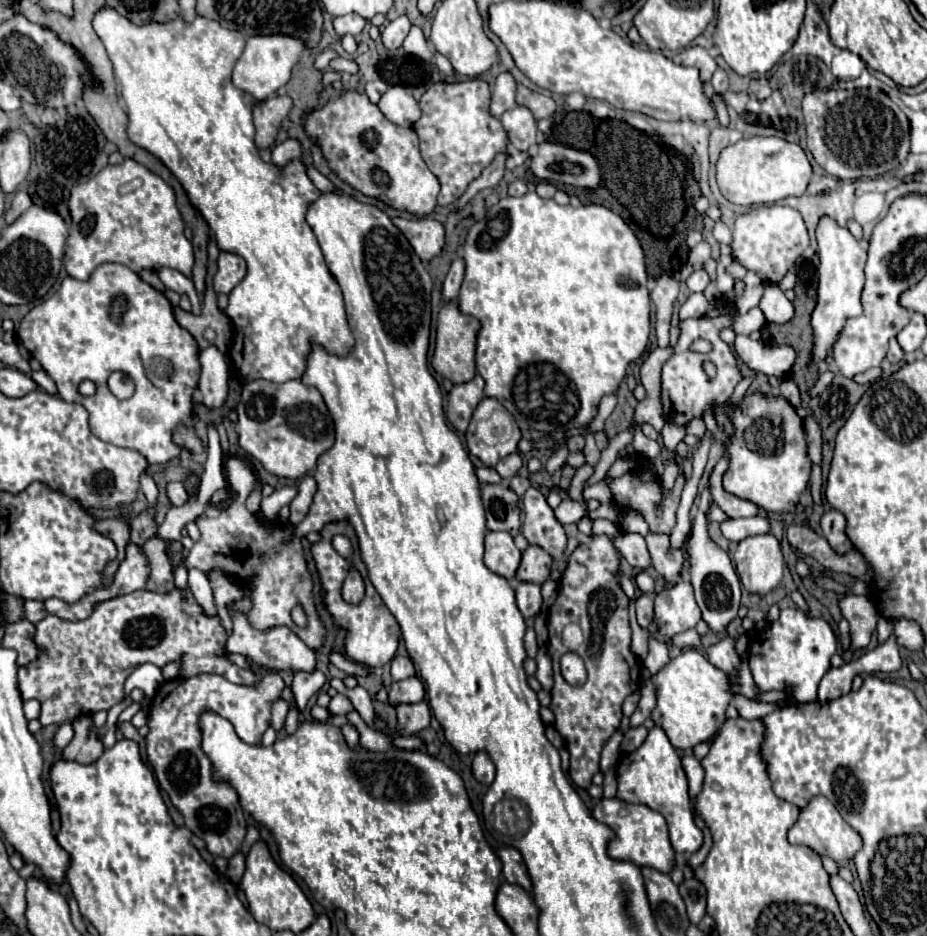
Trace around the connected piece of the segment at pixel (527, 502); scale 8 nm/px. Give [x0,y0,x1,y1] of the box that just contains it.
[522,486,566,560]

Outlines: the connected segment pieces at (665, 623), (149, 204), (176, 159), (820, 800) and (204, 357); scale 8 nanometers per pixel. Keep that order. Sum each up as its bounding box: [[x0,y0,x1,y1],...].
[[654,582,702,640],[64,158,194,280],[94,10,354,382],[788,796,860,864],[200,346,230,408]]

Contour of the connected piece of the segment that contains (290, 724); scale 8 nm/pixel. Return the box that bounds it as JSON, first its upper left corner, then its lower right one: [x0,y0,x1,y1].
[285,703,298,734]

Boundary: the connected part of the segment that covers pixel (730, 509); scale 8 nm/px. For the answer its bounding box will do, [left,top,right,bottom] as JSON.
[710,456,758,518]

